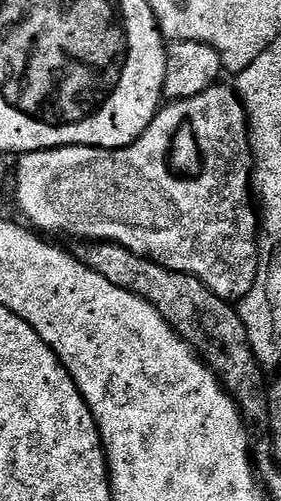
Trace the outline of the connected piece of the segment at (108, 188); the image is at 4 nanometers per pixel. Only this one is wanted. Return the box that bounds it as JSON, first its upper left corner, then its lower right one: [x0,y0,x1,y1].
[23,85,262,301]

